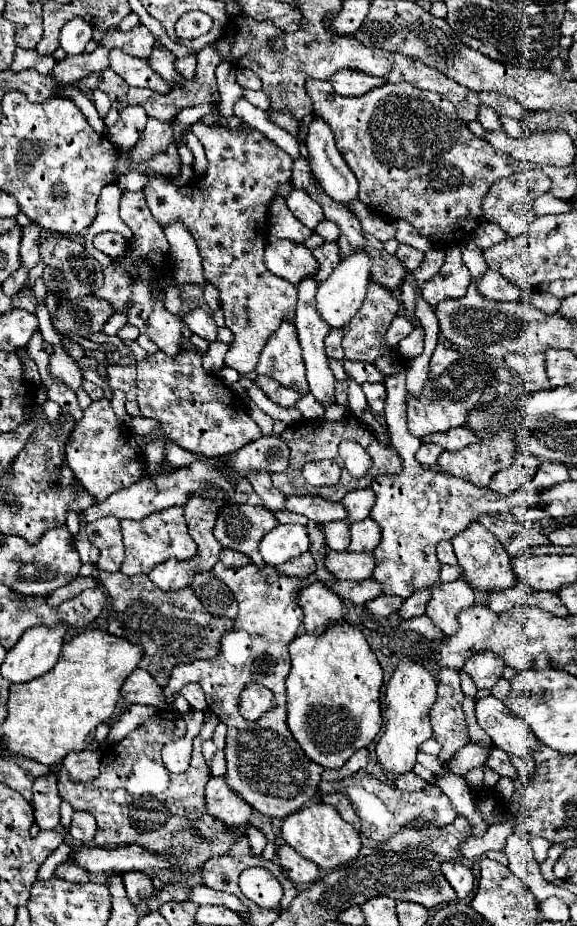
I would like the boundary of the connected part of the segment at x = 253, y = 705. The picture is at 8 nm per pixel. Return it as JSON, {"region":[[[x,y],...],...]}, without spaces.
{"region":[[[247,684],[239,696],[239,712],[245,720],[257,720],[261,714],[273,708],[273,700],[269,700],[269,690],[261,684]]]}

